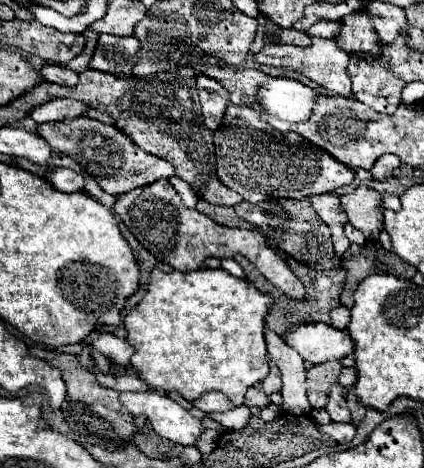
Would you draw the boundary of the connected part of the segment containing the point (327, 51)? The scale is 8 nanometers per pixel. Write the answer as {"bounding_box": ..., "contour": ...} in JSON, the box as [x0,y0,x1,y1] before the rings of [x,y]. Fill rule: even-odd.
{"bounding_box":[255,38,352,98],"contour":[[[313,38],[313,44],[307,48],[301,46],[265,46],[259,54],[255,54],[255,62],[263,66],[273,66],[273,68],[289,68],[295,72],[305,74],[309,80],[317,82],[319,86],[327,88],[333,94],[339,94],[347,98],[352,97],[352,83],[347,78],[347,62],[349,56],[347,52],[339,50],[339,46],[333,40],[325,38]]]}

